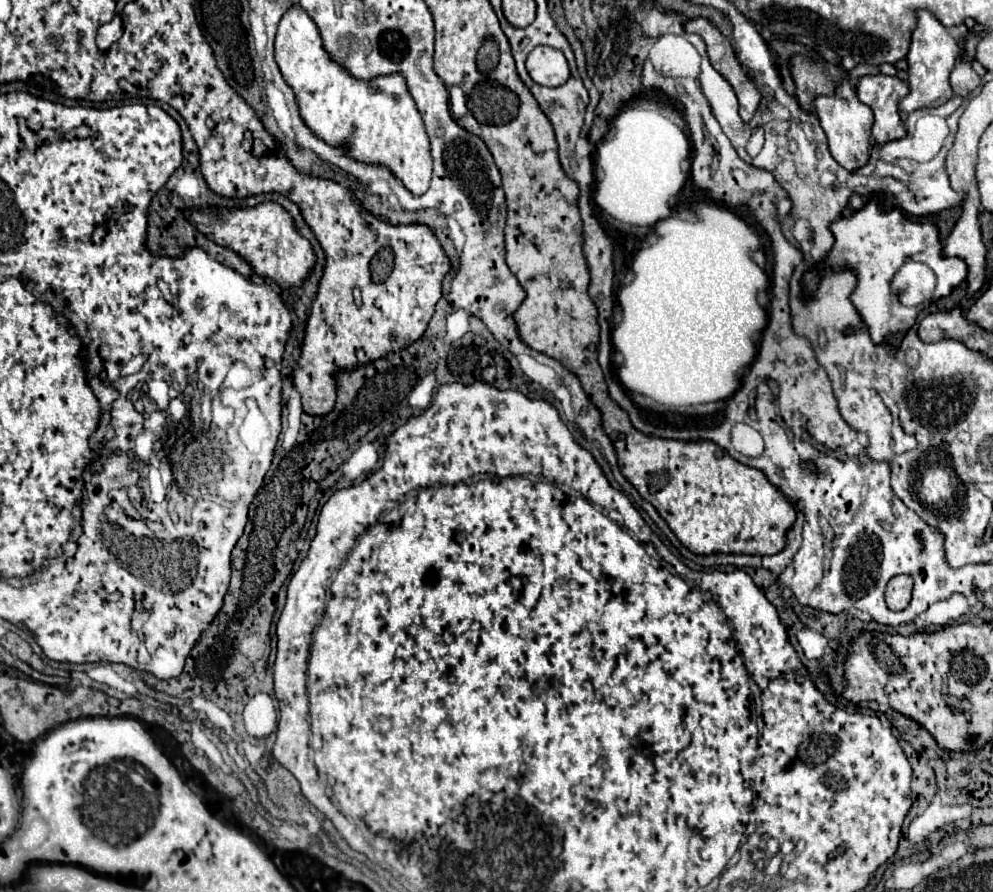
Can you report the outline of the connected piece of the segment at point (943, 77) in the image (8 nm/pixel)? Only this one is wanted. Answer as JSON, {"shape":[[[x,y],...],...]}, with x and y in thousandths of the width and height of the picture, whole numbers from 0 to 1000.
{"shape":[[[931,10],[924,12],[922,19],[924,19],[924,26],[922,26],[922,33],[918,35],[918,48],[916,48],[916,57],[912,64],[916,104],[904,115],[908,129],[914,129],[931,120],[947,120],[951,113],[955,113],[961,107],[955,84],[963,71],[967,46],[975,37],[975,30],[971,27],[951,30],[937,12],[931,12]]]}

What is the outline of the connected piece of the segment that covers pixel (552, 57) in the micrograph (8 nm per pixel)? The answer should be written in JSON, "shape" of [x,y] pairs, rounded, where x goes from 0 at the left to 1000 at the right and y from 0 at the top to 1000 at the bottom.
{"shape":[[[540,53],[532,66],[530,66],[532,84],[538,89],[538,93],[548,98],[564,98],[574,86],[572,71],[568,62],[562,55],[556,53]]]}

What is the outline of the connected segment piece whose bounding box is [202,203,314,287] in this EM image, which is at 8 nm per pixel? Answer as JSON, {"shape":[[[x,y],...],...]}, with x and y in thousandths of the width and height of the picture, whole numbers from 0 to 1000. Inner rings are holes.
{"shape":[[[264,228],[252,234],[238,234],[232,239],[230,248],[207,252],[203,254],[203,261],[207,261],[220,275],[242,284],[260,308],[276,313],[282,322],[304,320],[306,311],[316,297],[314,275],[304,263],[300,263],[294,243],[280,228]]]}

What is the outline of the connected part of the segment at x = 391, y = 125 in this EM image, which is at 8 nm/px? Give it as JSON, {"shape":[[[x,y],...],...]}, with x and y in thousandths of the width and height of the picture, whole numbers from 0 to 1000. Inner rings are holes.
{"shape":[[[298,6],[280,26],[276,64],[298,107],[304,136],[318,154],[334,165],[348,165],[348,174],[361,183],[387,185],[415,219],[431,214],[435,198],[433,158],[405,84],[397,82],[375,91],[352,86],[326,57],[318,26]]]}

